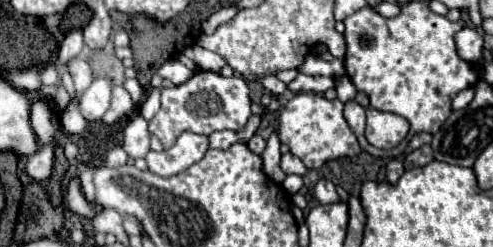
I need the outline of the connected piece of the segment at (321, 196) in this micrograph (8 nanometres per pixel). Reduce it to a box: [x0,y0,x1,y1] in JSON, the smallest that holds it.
[315,179,339,203]

